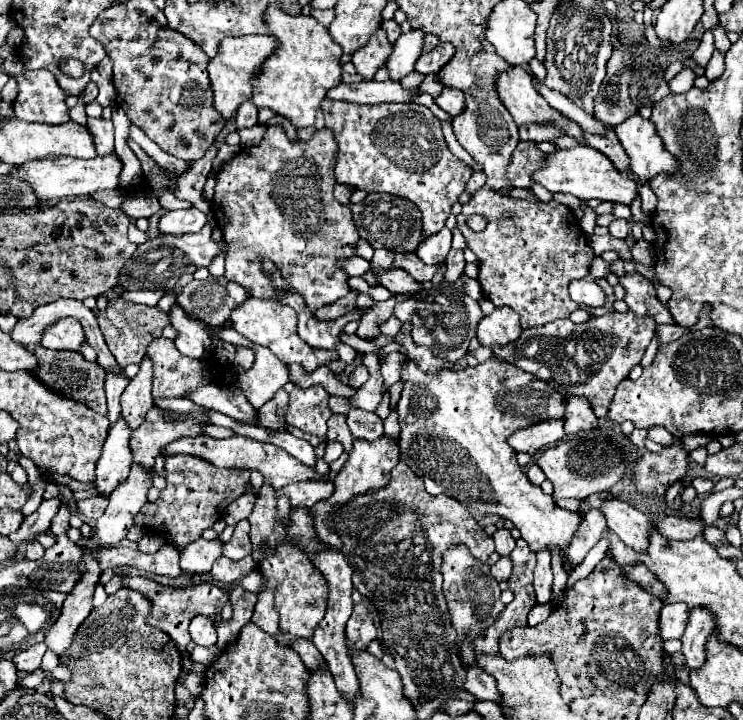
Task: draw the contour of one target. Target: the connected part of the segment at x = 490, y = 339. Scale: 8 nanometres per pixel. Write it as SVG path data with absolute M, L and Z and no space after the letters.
M495 308L493 314L485 316L477 328L477 340L481 346L507 346L521 336L519 314L515 310Z

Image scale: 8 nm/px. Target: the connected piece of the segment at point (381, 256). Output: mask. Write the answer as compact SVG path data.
M380 248L375 250L372 260L370 261L371 268L386 269L391 267L395 257L395 253L386 248Z

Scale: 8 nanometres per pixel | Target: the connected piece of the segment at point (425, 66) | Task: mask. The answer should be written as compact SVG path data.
M441 42L431 52L419 56L419 60L415 62L415 70L419 74L437 74L439 66L443 66L443 62L447 62L447 58L451 58L451 54L453 54L451 44L449 42Z

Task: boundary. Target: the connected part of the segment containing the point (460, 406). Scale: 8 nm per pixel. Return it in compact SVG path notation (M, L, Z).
M395 316L379 324L381 336L387 336L395 344L399 344L399 352L407 358L407 362L401 366L403 392L397 402L401 426L401 460L425 482L425 490L429 494L447 494L457 502L463 502L463 506L467 506L467 510L477 516L499 514L501 518L511 520L521 532L523 540L531 544L533 552L539 552L541 548L553 550L555 546L563 550L563 546L567 546L567 542L571 540L571 534L577 530L581 518L569 510L559 508L551 496L545 496L539 486L529 482L529 478L517 464L515 450L507 444L507 438L515 433L515 430L531 426L535 422L543 422L547 418L563 418L567 400L551 386L545 386L545 382L537 380L531 374L525 374L509 362L487 360L477 364L475 368L463 368L453 372L449 370L447 358L433 356L427 346L417 346L411 334L401 334L401 326L403 322Z

